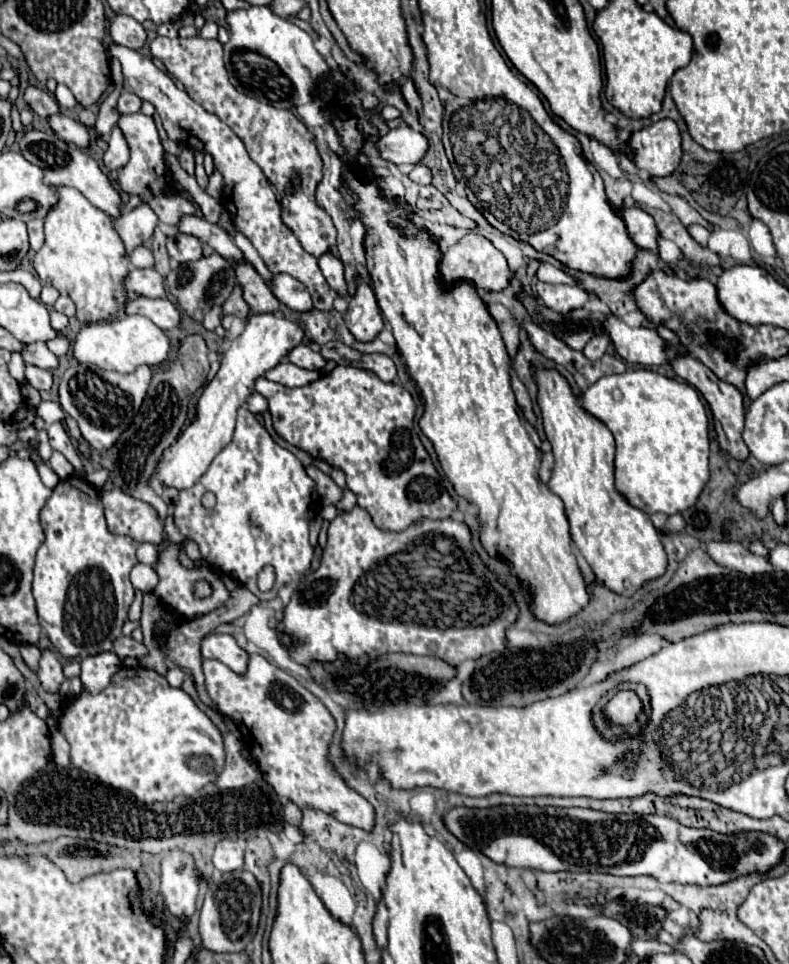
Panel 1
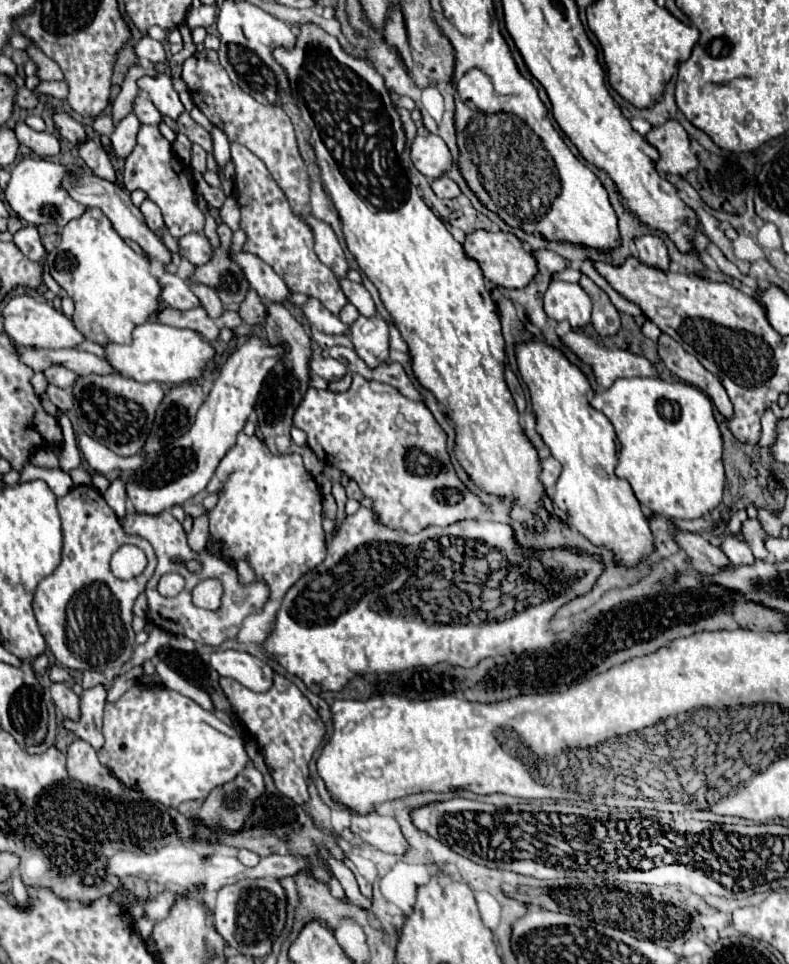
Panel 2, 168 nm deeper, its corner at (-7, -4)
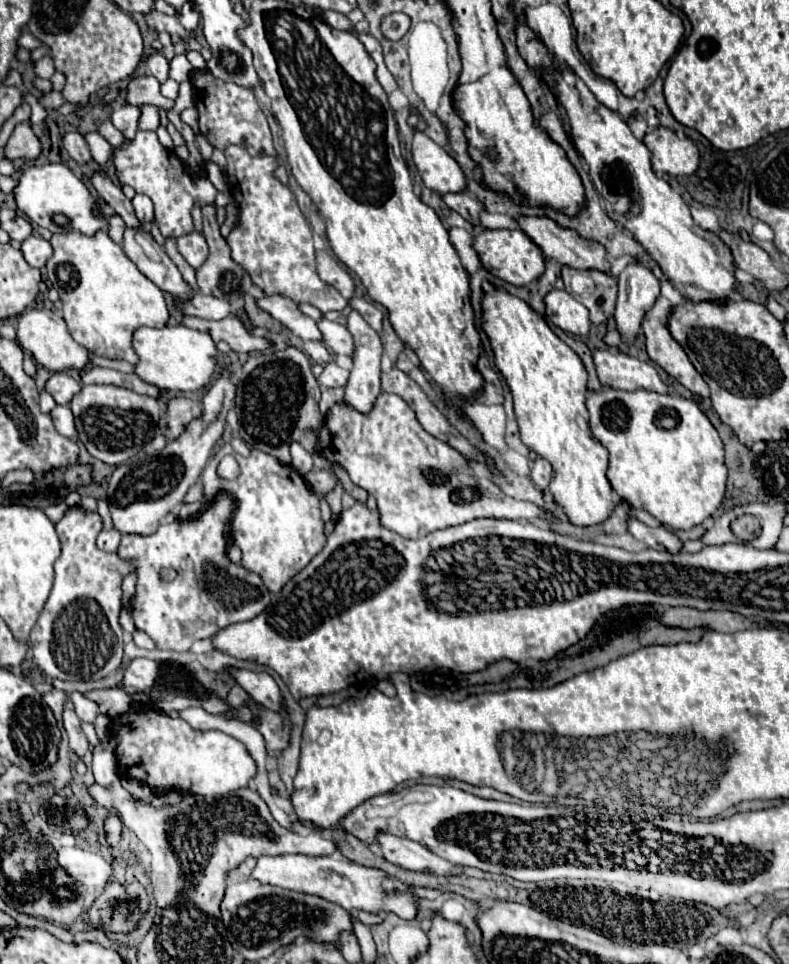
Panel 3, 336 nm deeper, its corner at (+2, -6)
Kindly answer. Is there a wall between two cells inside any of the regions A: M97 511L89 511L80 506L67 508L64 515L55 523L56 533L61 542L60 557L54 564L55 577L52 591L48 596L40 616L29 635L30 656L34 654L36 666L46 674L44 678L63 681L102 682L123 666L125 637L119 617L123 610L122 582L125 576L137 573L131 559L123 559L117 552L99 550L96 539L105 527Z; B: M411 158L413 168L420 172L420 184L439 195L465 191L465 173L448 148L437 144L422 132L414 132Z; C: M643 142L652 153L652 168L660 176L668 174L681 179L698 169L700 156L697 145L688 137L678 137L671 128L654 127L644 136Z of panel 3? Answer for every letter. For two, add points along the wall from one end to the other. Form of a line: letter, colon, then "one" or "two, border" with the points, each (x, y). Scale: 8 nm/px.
A: one
B: one
C: one

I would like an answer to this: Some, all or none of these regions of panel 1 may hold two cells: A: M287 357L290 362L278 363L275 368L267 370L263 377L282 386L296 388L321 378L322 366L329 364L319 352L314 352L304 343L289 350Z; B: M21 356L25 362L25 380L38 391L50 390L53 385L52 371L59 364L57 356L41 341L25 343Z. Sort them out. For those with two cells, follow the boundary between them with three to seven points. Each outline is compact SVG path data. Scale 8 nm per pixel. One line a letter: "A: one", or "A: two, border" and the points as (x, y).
A: two, border (289, 362), (306, 369), (318, 369), (321, 371)
B: two, border (25, 364), (32, 363), (51, 371)

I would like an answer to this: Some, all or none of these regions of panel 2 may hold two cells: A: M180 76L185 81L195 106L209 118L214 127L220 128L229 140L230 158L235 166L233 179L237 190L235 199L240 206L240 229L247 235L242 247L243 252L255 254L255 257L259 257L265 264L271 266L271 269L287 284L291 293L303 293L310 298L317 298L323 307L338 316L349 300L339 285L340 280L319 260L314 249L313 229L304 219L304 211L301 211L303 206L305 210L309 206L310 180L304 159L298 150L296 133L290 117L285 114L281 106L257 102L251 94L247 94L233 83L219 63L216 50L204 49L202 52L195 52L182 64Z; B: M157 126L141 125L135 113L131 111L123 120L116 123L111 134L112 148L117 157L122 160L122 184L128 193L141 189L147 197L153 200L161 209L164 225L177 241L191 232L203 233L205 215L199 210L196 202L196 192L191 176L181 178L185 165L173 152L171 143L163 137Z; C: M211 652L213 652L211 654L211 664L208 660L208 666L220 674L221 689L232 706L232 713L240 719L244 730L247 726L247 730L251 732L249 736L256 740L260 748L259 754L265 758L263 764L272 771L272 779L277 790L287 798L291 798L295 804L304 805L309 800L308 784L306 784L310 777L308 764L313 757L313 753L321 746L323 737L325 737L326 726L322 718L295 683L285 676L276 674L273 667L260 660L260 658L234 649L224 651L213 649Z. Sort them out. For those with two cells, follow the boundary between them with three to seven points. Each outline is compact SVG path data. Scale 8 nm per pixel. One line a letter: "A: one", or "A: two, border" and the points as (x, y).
A: two, border (230, 143), (237, 141), (254, 153), (283, 192), (292, 211), (303, 216)
B: two, border (142, 125), (138, 129), (135, 145), (122, 161)
C: two, border (275, 673), (270, 687), (261, 692), (246, 687), (232, 677), (220, 677)

